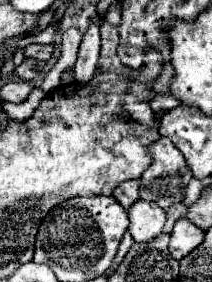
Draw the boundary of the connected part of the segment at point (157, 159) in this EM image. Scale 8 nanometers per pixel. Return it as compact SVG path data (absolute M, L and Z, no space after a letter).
M166 137L152 143L150 153L152 165L140 177L140 199L152 201L164 209L180 203L186 195L186 185L192 179L184 155Z

